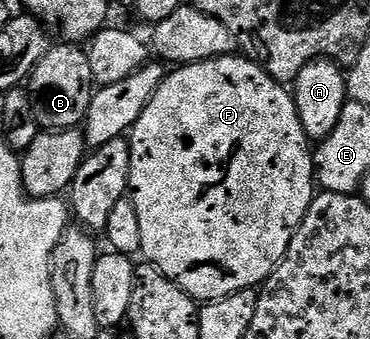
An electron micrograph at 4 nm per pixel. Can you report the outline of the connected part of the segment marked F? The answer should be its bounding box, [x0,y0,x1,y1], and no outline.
[129,54,317,302]

